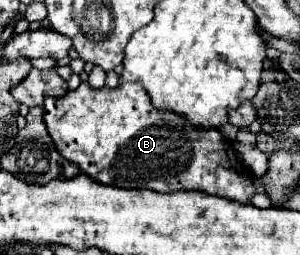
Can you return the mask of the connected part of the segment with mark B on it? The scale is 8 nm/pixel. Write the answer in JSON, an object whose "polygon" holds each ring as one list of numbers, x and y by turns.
{"polygon":[[81,83,75,91,61,95,61,99,45,99,43,107,43,121,57,151,99,183,125,189,153,189,159,193,203,191,239,203,249,203,249,199,257,193,253,175,239,163,231,141,225,139,219,129,193,127,183,115,177,115,175,111,155,109,139,83,121,83,115,89,93,89,89,83]]}

